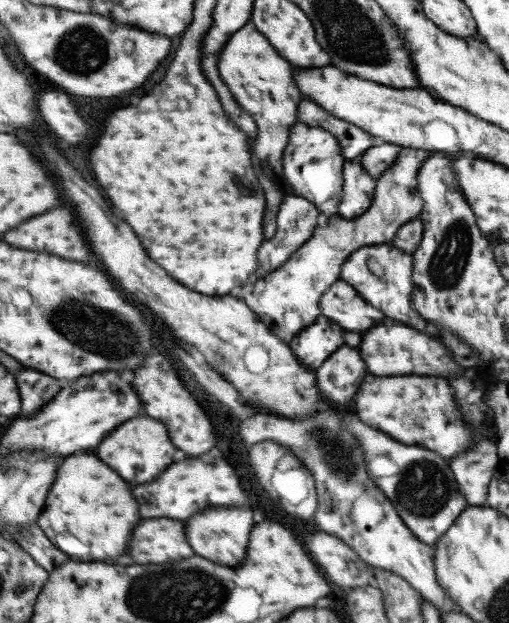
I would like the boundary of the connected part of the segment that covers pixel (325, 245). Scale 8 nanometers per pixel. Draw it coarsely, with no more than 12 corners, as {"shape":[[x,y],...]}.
{"shape":[[401,147],[365,213],[321,221],[238,298],[290,345],[321,314],[349,254],[419,216],[420,165]]}

